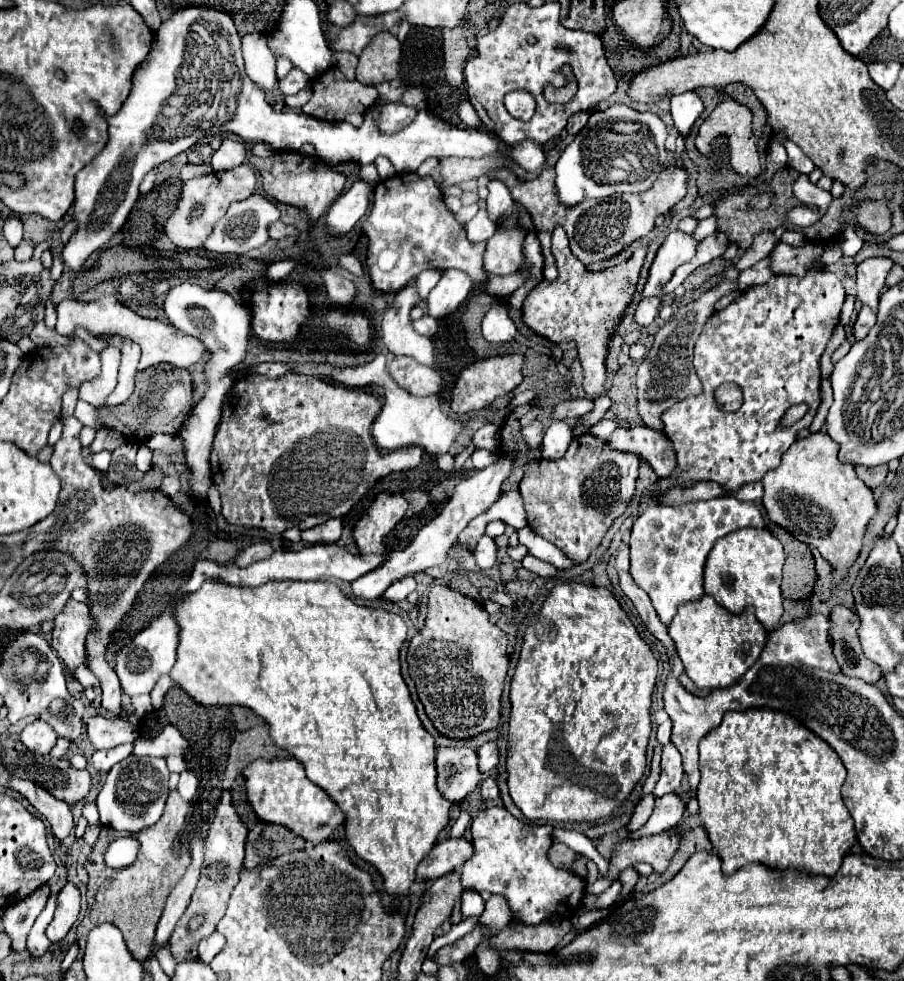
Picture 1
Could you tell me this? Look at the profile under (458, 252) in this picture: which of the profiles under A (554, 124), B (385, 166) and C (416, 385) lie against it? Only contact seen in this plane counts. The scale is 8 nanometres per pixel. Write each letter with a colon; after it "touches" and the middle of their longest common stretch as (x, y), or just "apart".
A: apart
B: touches (389, 177)
C: apart

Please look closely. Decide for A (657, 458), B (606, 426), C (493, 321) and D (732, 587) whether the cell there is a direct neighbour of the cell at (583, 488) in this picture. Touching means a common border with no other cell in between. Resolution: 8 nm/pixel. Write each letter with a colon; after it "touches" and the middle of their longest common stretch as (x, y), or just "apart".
A: touches (623, 450)
B: touches (597, 436)
C: apart
D: apart

